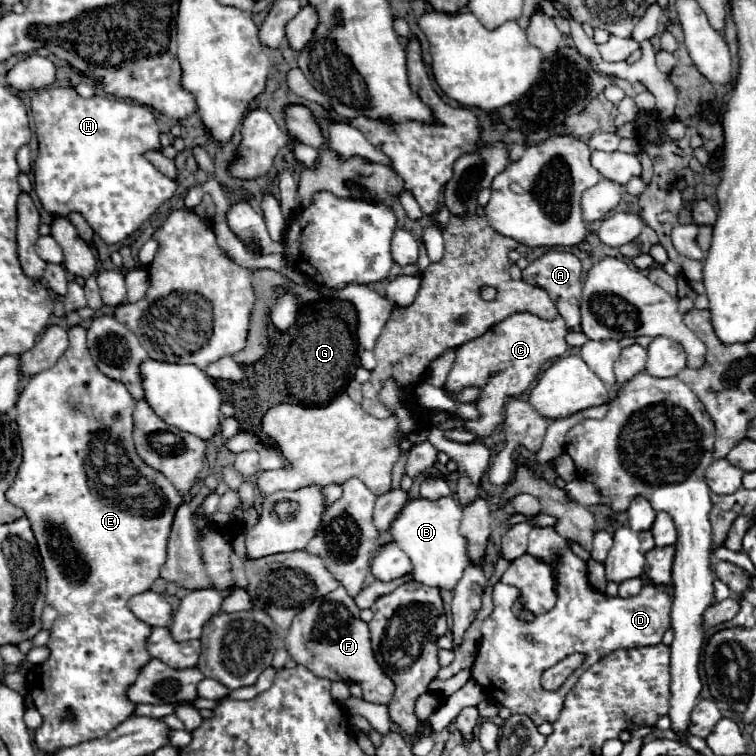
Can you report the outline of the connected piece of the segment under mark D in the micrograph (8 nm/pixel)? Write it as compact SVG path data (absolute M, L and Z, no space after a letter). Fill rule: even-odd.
M531 528L527 552L553 566L553 576L557 582L557 604L549 612L536 616L531 622L525 622L513 612L513 604L521 596L519 588L509 584L495 584L495 610L483 622L483 638L471 668L471 678L491 700L507 706L511 714L529 716L533 724L539 726L543 722L553 724L559 718L567 692L573 688L579 676L603 656L621 648L661 644L665 630L669 630L671 596L655 584L645 584L637 596L629 598L609 596L595 590L587 580L585 560L571 552L569 542L563 540L555 528ZM575 652L587 654L583 666L577 668L571 678L567 678L563 688L555 692L543 692L541 674Z

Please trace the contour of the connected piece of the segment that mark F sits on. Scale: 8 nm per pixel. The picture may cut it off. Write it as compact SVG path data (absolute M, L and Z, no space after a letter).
M343 586L301 610L295 616L289 632L285 634L283 644L285 650L289 652L289 658L295 660L297 664L303 664L315 676L359 684L363 688L363 698L367 702L373 704L391 702L395 684L377 664L371 648L369 626L359 618L359 608L353 602L353 598L347 596L347 592L343 592Z

